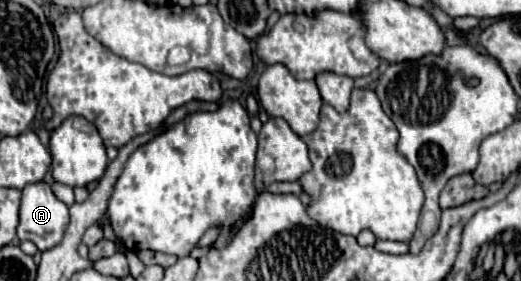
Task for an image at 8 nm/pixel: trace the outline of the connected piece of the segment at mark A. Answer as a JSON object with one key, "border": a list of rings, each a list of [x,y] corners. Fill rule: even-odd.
{"border":[[[35,182],[23,188],[19,218],[19,240],[31,240],[43,252],[61,242],[69,224],[69,210],[55,198],[49,184]]]}

